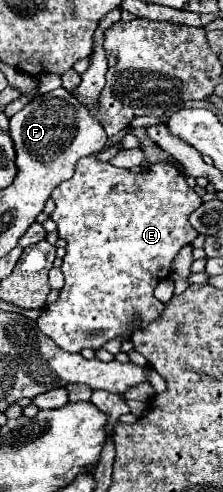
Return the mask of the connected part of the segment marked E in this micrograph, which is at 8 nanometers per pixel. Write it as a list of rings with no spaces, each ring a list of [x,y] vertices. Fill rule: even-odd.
[[[97,156],[81,158],[75,166],[75,174],[61,182],[51,198],[55,202],[51,220],[57,224],[59,238],[67,240],[67,254],[61,264],[65,286],[61,288],[59,300],[41,310],[37,318],[39,330],[67,352],[81,352],[83,348],[99,350],[113,338],[129,340],[127,330],[147,326],[165,310],[165,304],[153,296],[153,290],[171,274],[175,254],[199,236],[189,224],[189,214],[197,210],[201,198],[189,188],[185,176],[173,164],[149,164],[145,172],[133,174],[109,162],[101,162]],[[91,330],[101,330],[101,336],[89,336]]]

